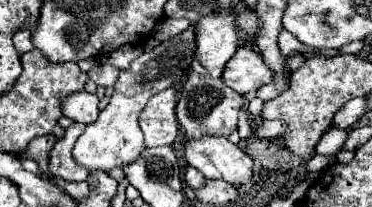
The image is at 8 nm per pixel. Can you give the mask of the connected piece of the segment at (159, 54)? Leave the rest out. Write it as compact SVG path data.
M192 28L184 30L182 34L162 42L158 48L144 52L142 56L138 56L128 70L122 70L118 76L118 82L114 86L114 94L110 98L110 104L100 110L98 120L88 124L84 134L78 138L72 156L76 160L78 166L96 172L96 170L104 170L110 172L114 168L124 168L130 162L134 162L144 150L144 134L138 126L138 116L144 110L146 102L160 90L178 84L182 74L186 72L192 56L194 56L196 44L194 44L194 36L192 36Z

